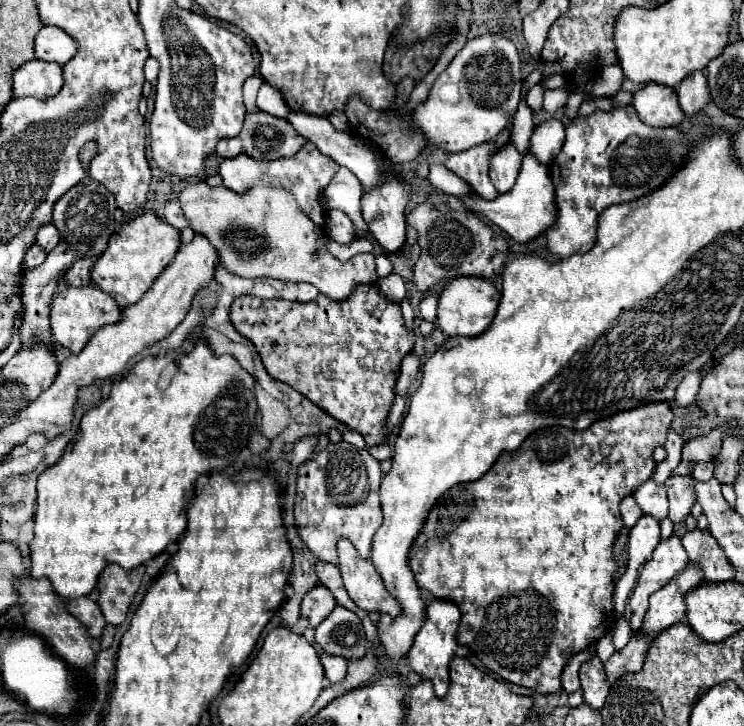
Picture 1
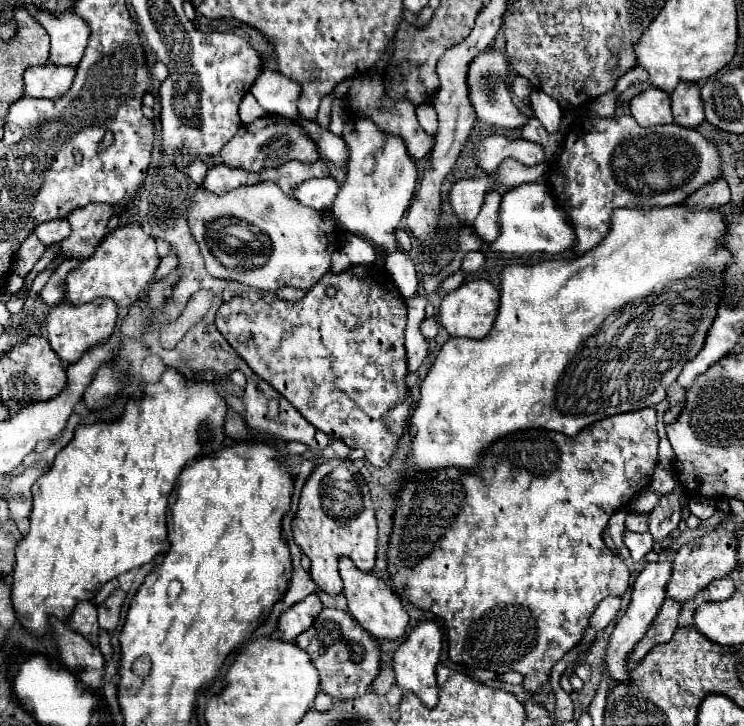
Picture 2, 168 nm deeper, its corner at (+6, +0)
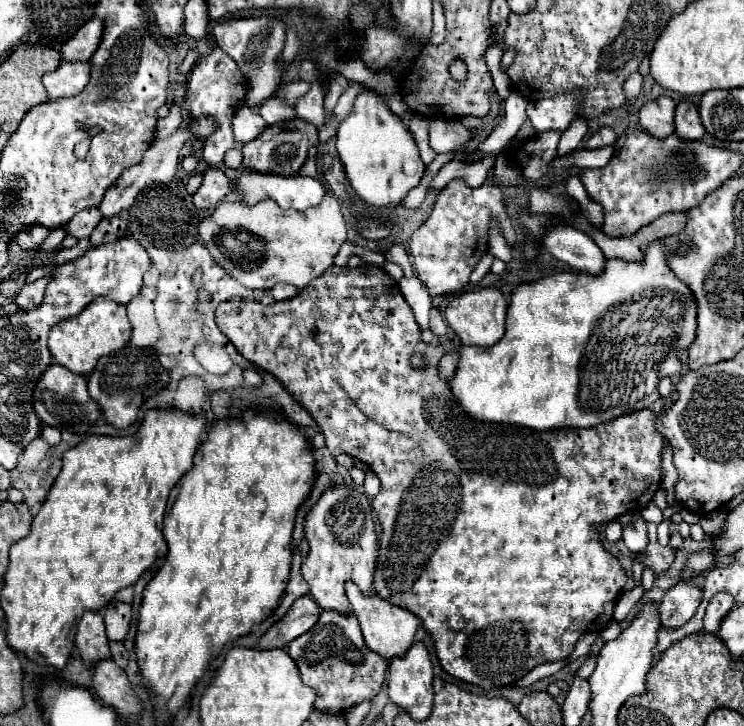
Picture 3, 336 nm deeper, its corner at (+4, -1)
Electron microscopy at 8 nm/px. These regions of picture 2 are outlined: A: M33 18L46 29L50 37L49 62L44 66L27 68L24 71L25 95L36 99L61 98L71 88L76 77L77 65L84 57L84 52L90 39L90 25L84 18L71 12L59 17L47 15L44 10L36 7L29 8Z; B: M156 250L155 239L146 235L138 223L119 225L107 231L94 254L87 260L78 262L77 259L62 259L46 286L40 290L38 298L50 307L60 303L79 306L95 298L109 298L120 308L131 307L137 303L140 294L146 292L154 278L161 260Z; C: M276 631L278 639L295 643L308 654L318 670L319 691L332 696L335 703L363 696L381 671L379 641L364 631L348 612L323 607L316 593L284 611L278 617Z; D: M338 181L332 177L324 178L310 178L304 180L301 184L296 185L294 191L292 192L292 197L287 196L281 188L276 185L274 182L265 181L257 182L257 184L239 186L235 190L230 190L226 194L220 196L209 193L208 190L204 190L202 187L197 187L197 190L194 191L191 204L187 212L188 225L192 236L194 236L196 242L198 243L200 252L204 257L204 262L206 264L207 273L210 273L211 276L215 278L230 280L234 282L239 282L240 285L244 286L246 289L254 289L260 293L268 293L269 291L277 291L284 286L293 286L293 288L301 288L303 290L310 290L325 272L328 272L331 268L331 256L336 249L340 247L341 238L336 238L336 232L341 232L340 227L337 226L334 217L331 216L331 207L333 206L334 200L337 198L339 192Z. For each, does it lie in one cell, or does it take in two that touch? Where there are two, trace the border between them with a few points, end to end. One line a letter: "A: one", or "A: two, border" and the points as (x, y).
A: two, border (49, 62), (63, 65), (76, 67)
B: two, border (78, 262), (65, 276), (62, 302)
C: two, border (322, 606), (313, 622), (294, 639), (295, 642)
D: two, border (292, 197), (307, 207), (329, 210)

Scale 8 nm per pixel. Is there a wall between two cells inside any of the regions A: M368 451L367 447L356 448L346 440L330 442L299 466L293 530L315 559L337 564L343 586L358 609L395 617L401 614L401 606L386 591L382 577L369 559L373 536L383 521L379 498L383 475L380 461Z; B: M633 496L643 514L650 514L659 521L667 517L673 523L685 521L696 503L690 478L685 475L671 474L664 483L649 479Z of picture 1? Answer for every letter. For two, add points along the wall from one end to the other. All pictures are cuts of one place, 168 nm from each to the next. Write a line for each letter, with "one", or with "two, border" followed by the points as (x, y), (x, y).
A: two, border (368, 559), (363, 557), (345, 537), (341, 536), (336, 542), (337, 564)
B: two, border (663, 483), (668, 501), (667, 517)

